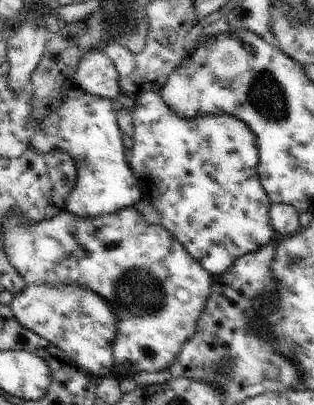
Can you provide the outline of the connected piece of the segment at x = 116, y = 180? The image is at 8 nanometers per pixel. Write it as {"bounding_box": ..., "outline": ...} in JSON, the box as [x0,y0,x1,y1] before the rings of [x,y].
{"bounding_box":[29,86,141,217],"outline":[[[78,86],[69,88],[60,106],[36,126],[29,140],[32,151],[40,155],[60,151],[69,154],[77,166],[74,188],[65,200],[66,211],[83,217],[97,217],[135,205],[141,200],[141,188],[125,158],[122,135],[114,101]]]}

